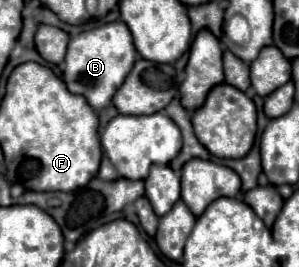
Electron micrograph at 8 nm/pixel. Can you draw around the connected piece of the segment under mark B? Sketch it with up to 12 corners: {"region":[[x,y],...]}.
{"region":[[126,23],[68,43],[64,81],[108,107],[136,49]]}

